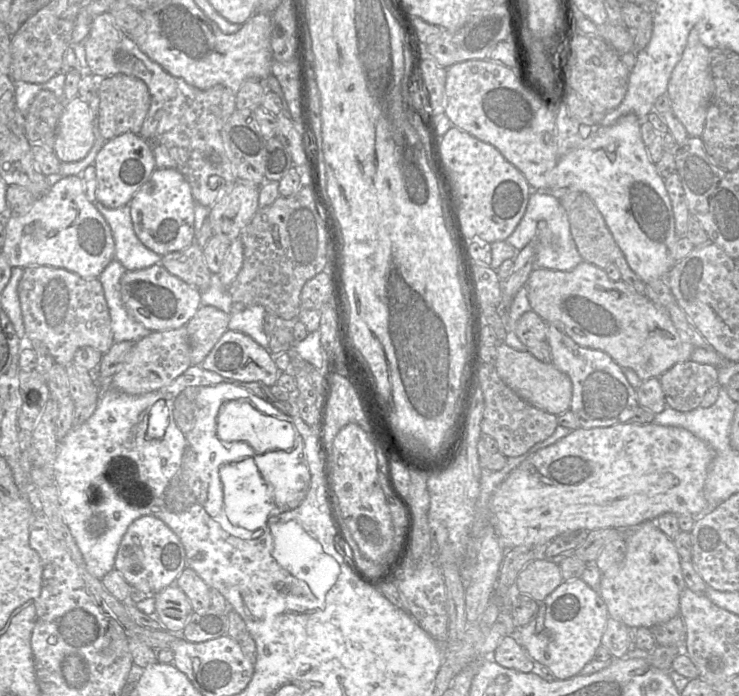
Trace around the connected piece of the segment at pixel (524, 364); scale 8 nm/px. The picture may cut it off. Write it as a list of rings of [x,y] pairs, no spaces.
[[[505,343],[497,344],[496,371],[501,380],[520,398],[530,405],[554,415],[560,415],[570,408],[572,383],[570,378],[552,363],[537,360],[528,351],[519,352]]]

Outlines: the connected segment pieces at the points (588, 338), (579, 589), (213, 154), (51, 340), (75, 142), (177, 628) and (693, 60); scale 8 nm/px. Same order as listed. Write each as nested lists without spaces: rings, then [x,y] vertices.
[[[582,261],[570,271],[534,268],[526,288],[531,310],[544,322],[555,326],[579,346],[605,352],[622,369],[632,369],[641,381],[659,378],[675,364],[688,361],[695,349],[680,338],[667,310],[658,308],[646,295],[637,293],[622,280],[610,280],[604,269],[589,262]]]
[[[581,579],[562,582],[542,602],[531,621],[516,630],[516,640],[528,656],[546,666],[556,679],[575,675],[594,659],[606,628],[609,614],[601,596]]]
[[[109,12],[93,17],[83,45],[88,68],[95,77],[124,74],[139,78],[147,85],[150,106],[138,134],[150,147],[156,168],[171,168],[180,172],[191,187],[195,203],[205,207],[211,207],[234,186],[234,168],[221,137],[223,125],[236,110],[235,93],[231,89],[216,85],[201,90],[182,78],[170,75],[115,25]]]
[[[31,266],[23,269],[17,291],[25,336],[30,342],[38,341],[44,344],[54,361],[63,366],[72,362],[74,353],[82,346],[93,347],[102,354],[108,352],[114,341],[108,305],[98,278],[85,279],[66,269],[51,266]]]
[[[77,96],[65,101],[53,149],[59,161],[81,160],[89,153],[95,140],[93,116],[88,103]]]
[[[175,584],[165,588],[155,596],[155,616],[165,630],[181,634],[193,609],[188,597]]]
[[[692,28],[682,57],[674,67],[668,82],[667,95],[670,99],[673,113],[683,124],[690,137],[701,137],[707,108],[714,92],[709,66],[709,52],[710,49],[700,42],[697,30]]]

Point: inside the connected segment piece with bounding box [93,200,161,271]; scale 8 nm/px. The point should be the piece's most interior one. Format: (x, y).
(128, 249)

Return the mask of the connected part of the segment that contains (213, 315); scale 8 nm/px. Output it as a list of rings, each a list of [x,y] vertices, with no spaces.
[[[200,306],[186,323],[192,365],[200,365],[228,330],[230,314],[213,306]]]

